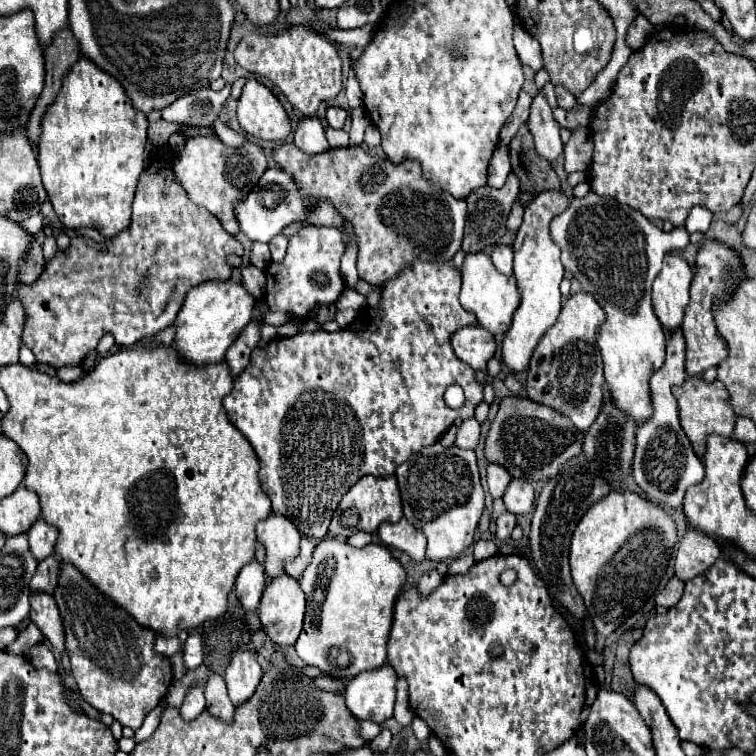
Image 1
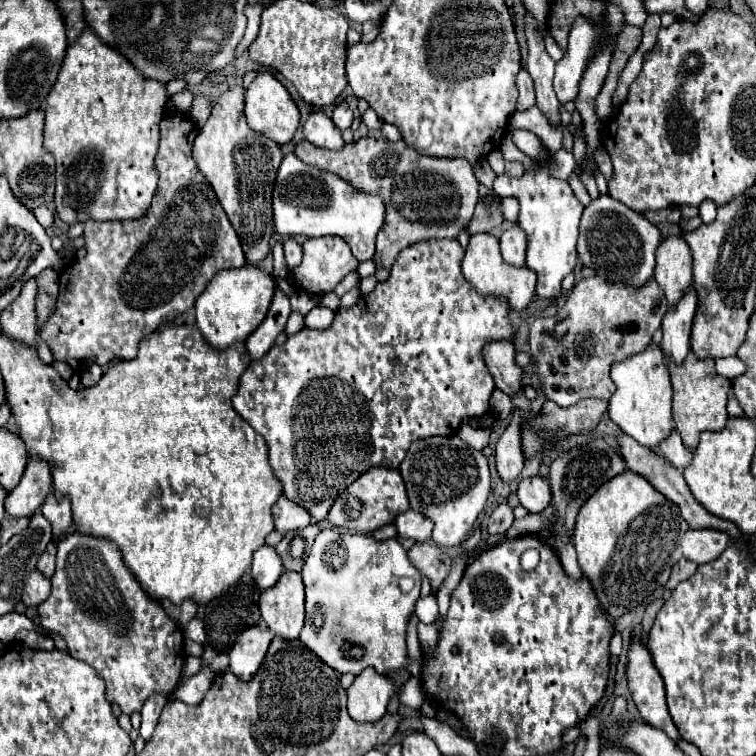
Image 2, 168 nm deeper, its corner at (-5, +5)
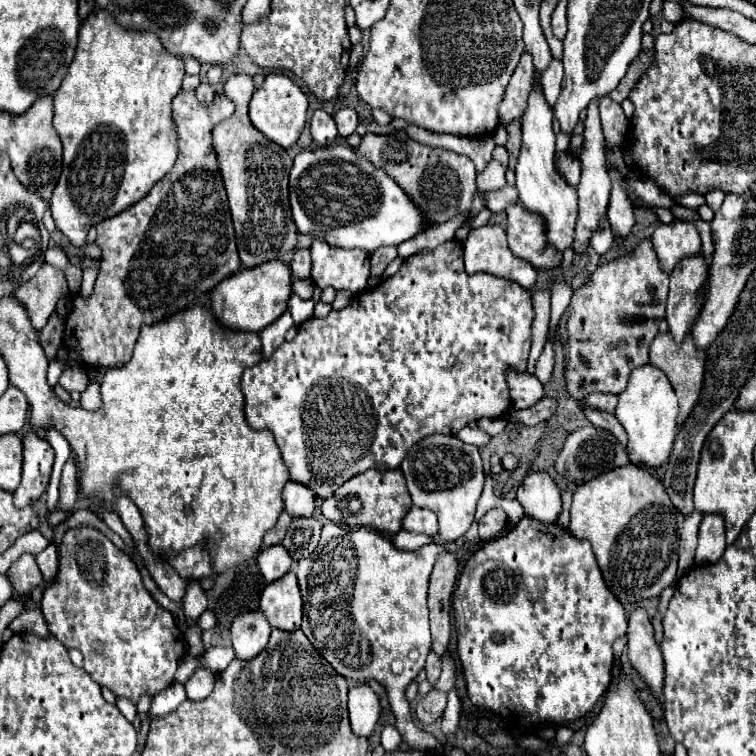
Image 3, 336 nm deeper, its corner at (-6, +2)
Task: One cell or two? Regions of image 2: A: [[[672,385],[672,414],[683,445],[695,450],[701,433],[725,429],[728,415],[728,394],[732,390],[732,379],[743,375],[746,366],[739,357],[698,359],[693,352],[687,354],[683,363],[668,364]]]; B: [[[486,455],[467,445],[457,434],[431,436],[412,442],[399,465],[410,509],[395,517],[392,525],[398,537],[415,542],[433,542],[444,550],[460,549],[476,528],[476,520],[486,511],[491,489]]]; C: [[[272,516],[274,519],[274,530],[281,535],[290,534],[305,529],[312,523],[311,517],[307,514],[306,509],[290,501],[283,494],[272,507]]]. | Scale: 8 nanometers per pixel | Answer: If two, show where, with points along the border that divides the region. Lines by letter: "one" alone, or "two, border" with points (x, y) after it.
A: two, border (715, 360), (715, 368), (731, 380)
B: two, border (410, 508), (421, 512), (433, 524), (431, 540)
C: one

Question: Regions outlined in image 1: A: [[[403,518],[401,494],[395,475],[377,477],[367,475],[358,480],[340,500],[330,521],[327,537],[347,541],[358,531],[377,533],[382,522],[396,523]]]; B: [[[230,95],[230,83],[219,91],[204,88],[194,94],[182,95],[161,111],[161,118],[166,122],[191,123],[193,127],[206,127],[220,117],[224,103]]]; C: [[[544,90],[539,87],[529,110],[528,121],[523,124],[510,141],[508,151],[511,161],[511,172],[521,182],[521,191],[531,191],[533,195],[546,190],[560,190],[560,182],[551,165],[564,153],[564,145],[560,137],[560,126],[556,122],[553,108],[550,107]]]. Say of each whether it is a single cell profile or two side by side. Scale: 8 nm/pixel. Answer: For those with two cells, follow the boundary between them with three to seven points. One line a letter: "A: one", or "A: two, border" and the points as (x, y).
A: one
B: one
C: two, border (526, 123), (527, 130), (533, 140), (534, 149), (542, 158), (547, 159), (551, 163)

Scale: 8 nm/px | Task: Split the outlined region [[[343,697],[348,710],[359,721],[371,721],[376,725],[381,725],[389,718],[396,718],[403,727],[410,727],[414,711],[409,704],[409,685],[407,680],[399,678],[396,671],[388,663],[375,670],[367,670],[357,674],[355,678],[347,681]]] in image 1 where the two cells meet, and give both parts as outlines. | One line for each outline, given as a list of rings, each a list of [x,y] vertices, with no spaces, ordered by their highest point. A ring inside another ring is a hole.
[[[385,663],[381,668],[360,672],[347,682],[343,697],[355,718],[381,725],[393,717],[397,675],[392,666]]]
[[[397,677],[397,699],[395,702],[395,709],[393,717],[396,718],[403,727],[410,727],[414,711],[411,710],[409,704],[409,685],[404,678]]]

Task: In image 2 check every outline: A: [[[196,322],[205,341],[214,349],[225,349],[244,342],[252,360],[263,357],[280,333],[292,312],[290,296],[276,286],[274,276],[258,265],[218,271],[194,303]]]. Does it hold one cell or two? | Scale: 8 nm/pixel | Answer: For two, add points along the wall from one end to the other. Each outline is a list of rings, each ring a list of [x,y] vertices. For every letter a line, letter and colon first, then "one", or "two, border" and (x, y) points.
A: two, border (276, 286), (262, 321), (243, 341)

